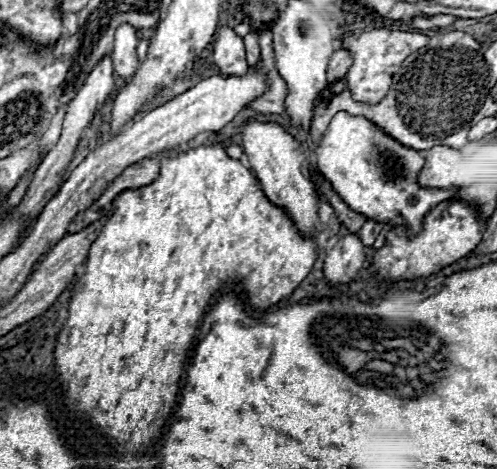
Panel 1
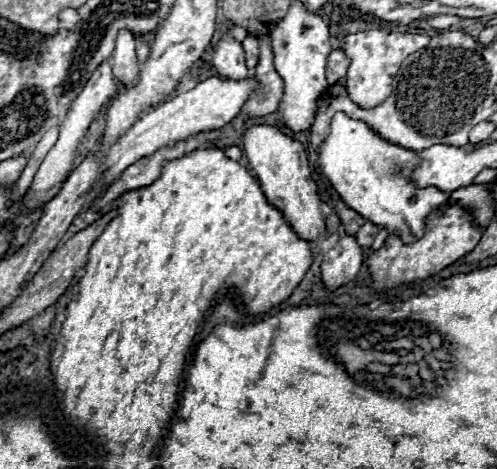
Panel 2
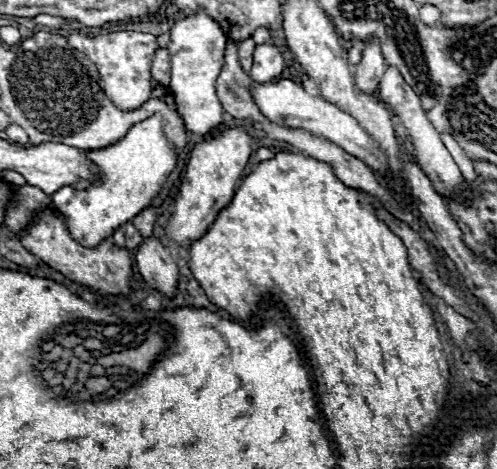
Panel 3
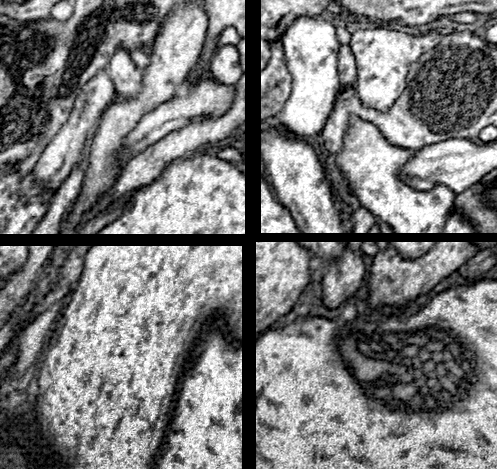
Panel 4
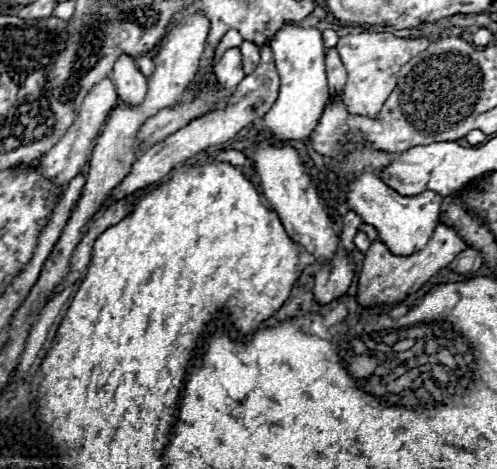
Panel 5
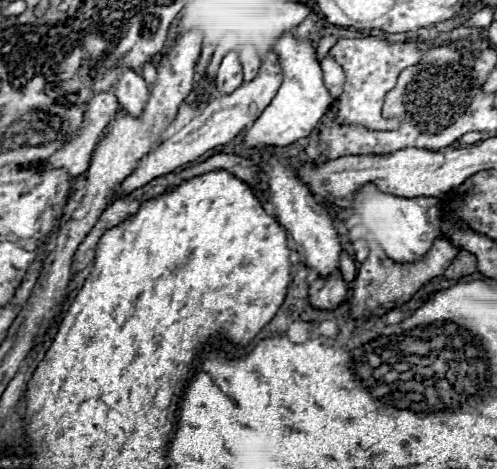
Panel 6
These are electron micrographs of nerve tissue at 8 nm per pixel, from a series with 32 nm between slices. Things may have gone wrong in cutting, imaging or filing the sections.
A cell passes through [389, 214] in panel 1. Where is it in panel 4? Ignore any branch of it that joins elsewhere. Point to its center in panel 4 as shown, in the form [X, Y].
[373, 166]

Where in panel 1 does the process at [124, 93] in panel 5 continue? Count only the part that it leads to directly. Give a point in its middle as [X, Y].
[125, 56]

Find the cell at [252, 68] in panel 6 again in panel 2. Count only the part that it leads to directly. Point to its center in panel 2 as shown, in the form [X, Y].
[251, 44]

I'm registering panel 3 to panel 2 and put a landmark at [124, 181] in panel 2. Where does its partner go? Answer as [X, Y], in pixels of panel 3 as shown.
[372, 181]

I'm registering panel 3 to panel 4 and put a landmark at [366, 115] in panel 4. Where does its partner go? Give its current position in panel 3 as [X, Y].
[142, 117]

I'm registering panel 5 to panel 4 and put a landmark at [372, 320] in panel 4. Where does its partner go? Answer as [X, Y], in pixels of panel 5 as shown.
[365, 313]

